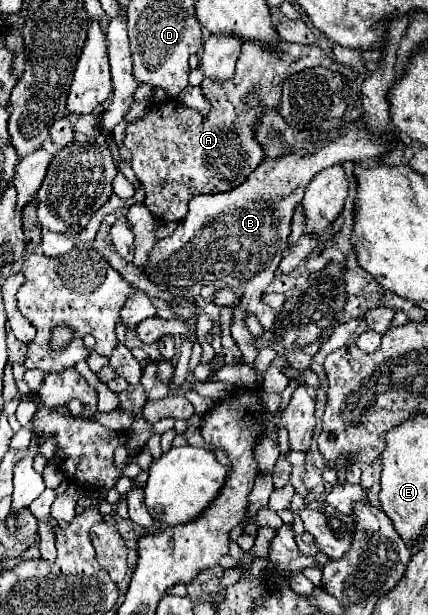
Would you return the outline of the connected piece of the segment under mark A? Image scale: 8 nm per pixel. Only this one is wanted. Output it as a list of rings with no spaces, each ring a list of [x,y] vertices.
[[[246,41],[236,61],[232,81],[202,81],[202,93],[210,101],[206,115],[182,103],[172,103],[170,99],[152,105],[142,119],[130,123],[124,145],[132,151],[132,169],[146,189],[144,205],[148,211],[162,221],[182,221],[188,213],[188,201],[194,195],[220,193],[222,189],[240,185],[264,159],[264,151],[256,141],[260,111],[280,105],[282,85],[290,75],[316,65],[340,71],[348,79],[357,76],[352,69],[328,57],[318,45],[280,41],[276,47],[266,47],[256,41]]]

